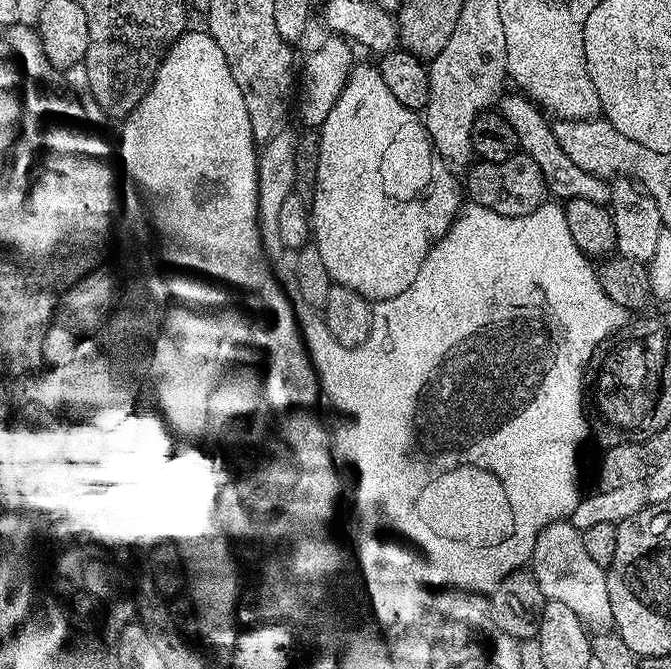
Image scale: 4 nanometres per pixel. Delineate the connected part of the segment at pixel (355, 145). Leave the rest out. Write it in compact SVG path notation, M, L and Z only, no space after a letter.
M353 63L342 94L338 98L338 102L334 102L334 110L330 110L330 114L326 114L326 122L320 125L318 131L321 136L321 153L318 154L316 193L310 215L314 243L318 254L322 254L322 263L325 264L333 284L346 286L350 290L362 294L369 302L394 298L398 294L402 294L402 290L406 290L406 286L410 286L410 282L414 282L414 277L417 276L418 270L422 270L422 262L428 251L432 249L432 245L441 236L446 235L448 229L456 223L462 207L461 181L460 184L456 181L455 174L448 169L451 168L449 161L436 151L432 140L428 137L428 131L424 129L423 119L413 109L402 106L402 102L398 102L398 98L394 98L394 94L390 94L390 89L386 87L385 79L382 78L375 63Z

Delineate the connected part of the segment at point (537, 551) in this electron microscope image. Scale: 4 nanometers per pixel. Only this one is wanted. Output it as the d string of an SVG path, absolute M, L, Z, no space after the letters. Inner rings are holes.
M567 519L553 520L538 534L532 551L530 571L545 601L553 600L570 606L585 628L608 630L613 627L607 571L590 559L582 543L581 529L575 528Z

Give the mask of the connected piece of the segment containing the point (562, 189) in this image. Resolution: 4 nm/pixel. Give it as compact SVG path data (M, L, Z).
M523 94L508 95L501 95L498 111L506 118L506 122L510 122L510 126L514 126L514 134L518 134L523 155L534 158L534 162L538 162L538 170L542 170L549 193L553 197L561 196L556 198L564 202L574 198L586 198L590 202L607 205L612 199L611 183L594 174L586 174L582 166L574 166L574 162L570 162L570 154L566 154L566 150L558 146L558 138L554 134L549 117L529 97Z

